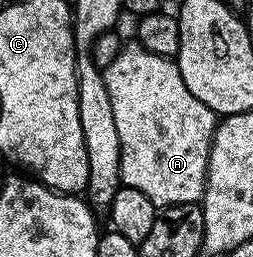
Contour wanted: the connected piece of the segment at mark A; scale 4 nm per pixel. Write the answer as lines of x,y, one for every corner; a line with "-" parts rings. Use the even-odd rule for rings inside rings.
126,43
119,50
119,55
116,56
115,62
111,62
111,66
104,68
103,75
107,82
107,94
111,94
111,110
115,110
115,126
119,129
122,185
127,188
140,190
142,194
147,194
147,198
151,198
151,202
158,210
170,208
171,206
179,206
180,204
198,203
205,194
209,151
213,145
213,131
217,128
217,121
219,119
217,113
212,112
207,106
203,106
203,102
199,102
195,98
195,94
191,94
191,90
187,90
187,82
183,82
183,74
179,74
179,66
177,65
176,59
168,56
160,56
159,54
151,54
151,50
147,50
139,43

